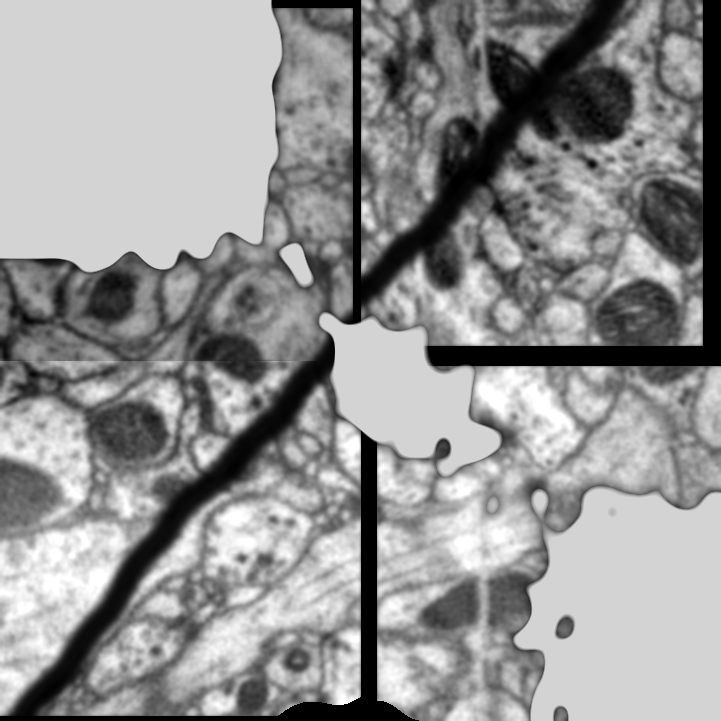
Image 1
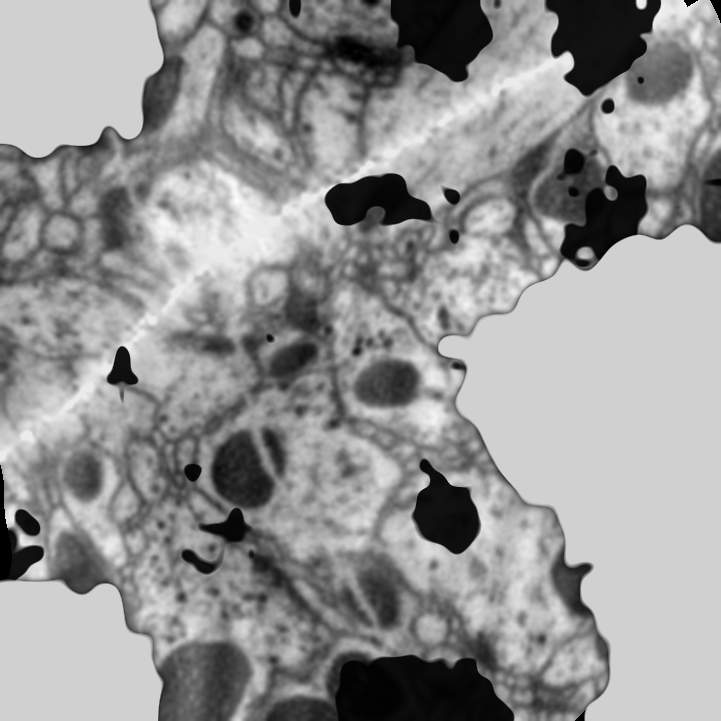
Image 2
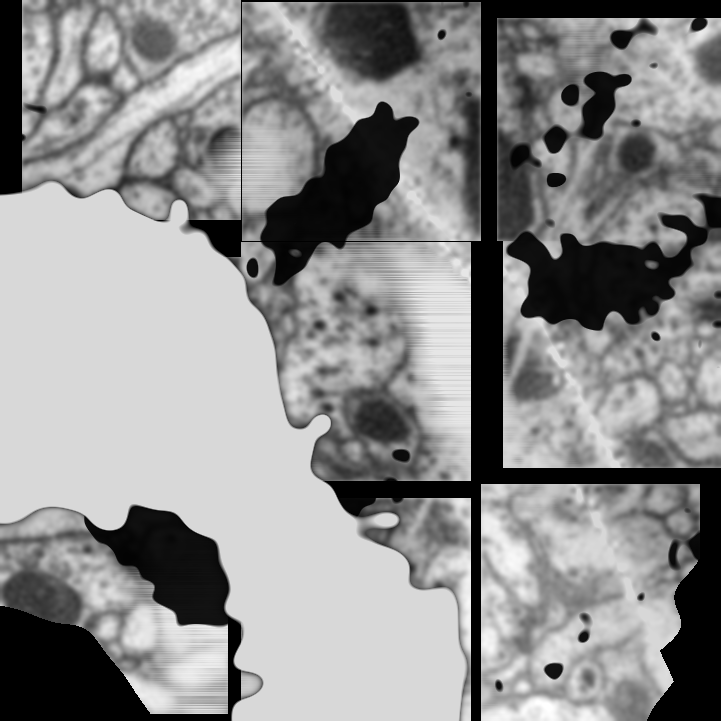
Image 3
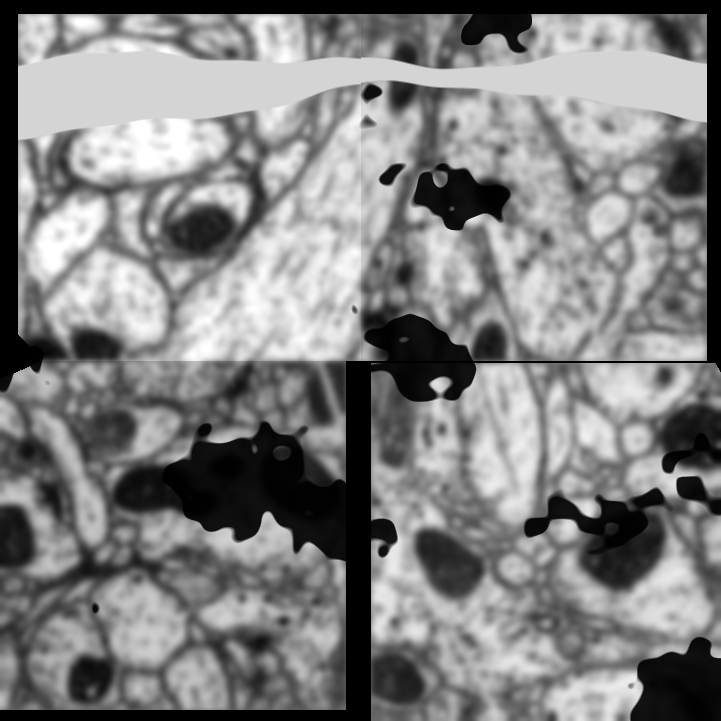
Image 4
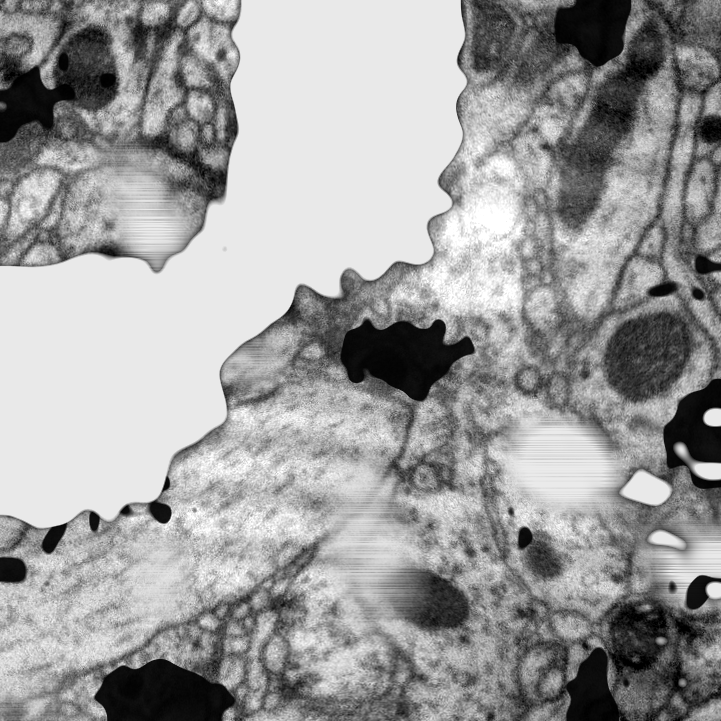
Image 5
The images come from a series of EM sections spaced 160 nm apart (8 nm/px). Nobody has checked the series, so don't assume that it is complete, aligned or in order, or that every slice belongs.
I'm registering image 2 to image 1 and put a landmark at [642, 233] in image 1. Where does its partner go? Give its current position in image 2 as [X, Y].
[114, 562]

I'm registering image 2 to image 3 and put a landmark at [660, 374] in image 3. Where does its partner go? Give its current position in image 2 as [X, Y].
[147, 539]

